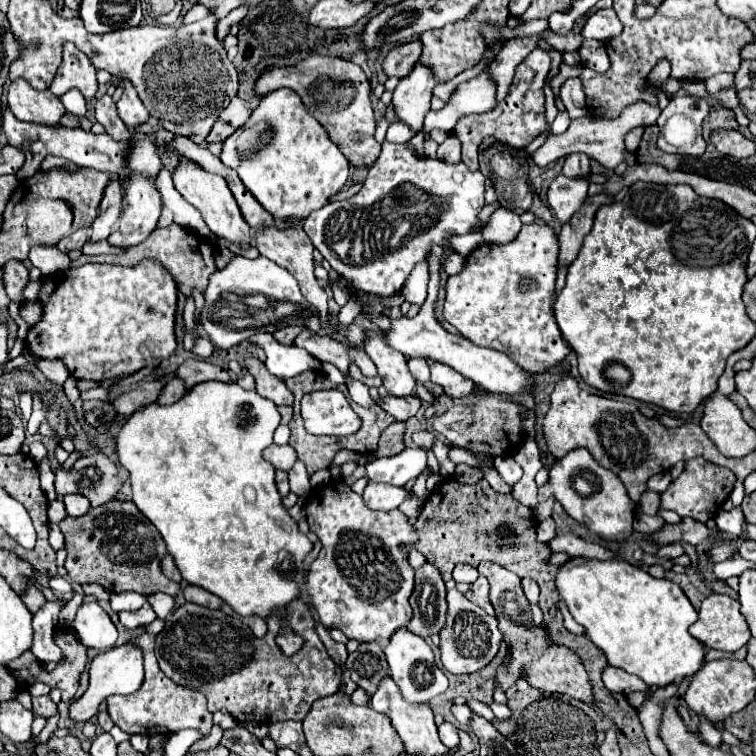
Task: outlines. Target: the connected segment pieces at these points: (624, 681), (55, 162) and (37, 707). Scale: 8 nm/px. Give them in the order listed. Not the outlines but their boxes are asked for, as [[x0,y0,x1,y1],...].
[[601,665,649,693],[41,157,77,171],[33,697,57,717]]

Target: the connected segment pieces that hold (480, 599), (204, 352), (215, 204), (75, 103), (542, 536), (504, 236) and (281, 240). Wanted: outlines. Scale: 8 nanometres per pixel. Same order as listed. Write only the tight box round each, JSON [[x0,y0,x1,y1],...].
[[465,577,495,617],[193,339,215,357],[173,157,251,243],[59,89,87,117],[537,517,555,543],[481,209,521,243],[256,219,329,321]]

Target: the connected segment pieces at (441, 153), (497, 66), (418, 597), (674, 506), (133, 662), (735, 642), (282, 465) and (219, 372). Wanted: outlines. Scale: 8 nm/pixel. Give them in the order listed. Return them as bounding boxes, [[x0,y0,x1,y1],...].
[[437,135,461,164],[487,37,537,103],[407,563,447,639],[661,457,735,523],[69,641,143,723],[689,593,751,651],[263,445,297,471],[175,357,231,389]]

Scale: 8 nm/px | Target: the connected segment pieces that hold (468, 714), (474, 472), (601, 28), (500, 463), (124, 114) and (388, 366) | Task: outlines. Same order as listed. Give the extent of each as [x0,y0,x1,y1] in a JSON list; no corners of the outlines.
[[451,704,472,727],[455,463,483,483],[581,9,623,41],[494,456,523,485],[117,81,149,127],[353,313,415,397]]

